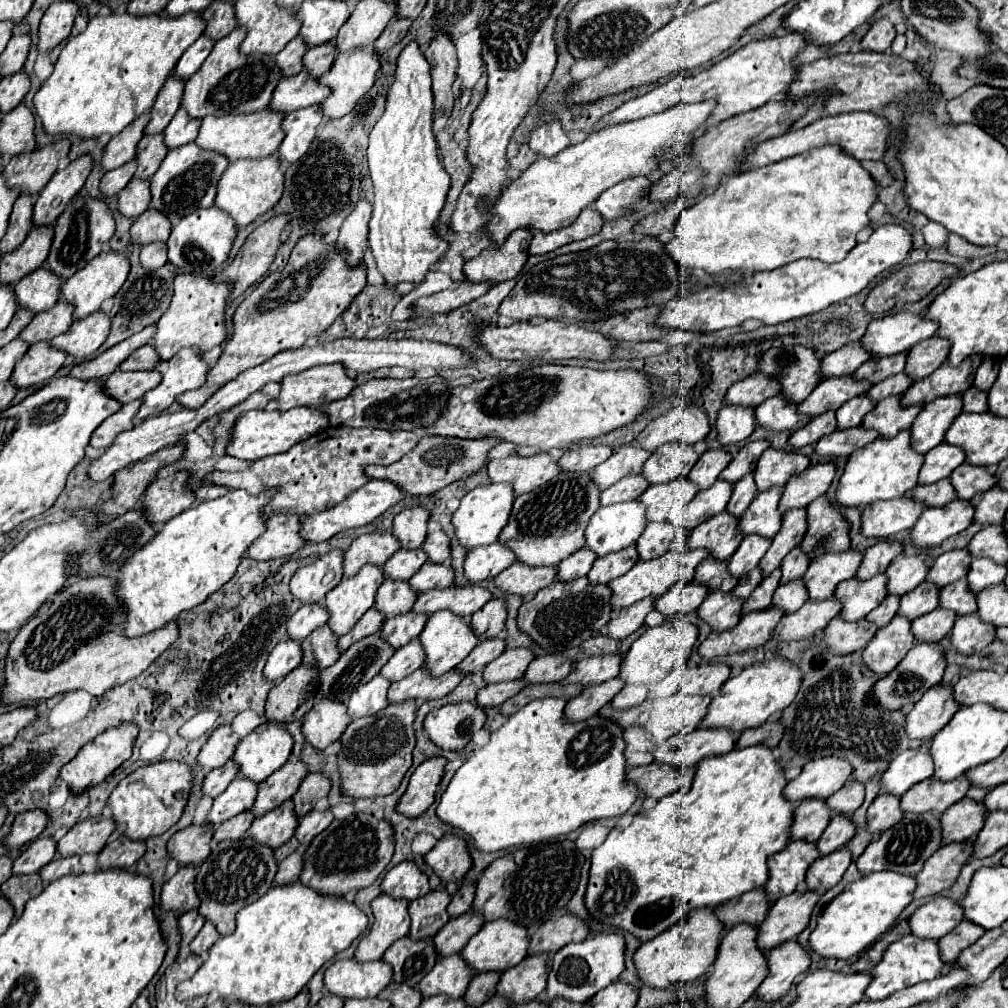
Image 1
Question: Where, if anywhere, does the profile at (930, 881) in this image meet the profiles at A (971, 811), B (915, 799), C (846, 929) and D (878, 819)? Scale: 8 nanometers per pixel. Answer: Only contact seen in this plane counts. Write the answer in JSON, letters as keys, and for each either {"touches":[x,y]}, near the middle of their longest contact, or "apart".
{"A":{"touches":[959,841]},"B":"apart","C":{"touches":[915,888]},"D":"apart"}

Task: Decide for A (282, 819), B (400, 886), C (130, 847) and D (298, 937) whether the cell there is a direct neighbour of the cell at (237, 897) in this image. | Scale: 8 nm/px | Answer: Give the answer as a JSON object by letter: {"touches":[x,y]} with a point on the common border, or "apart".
{"A":{"touches":[259,841]},"B":"apart","C":"apart","D":{"touches":[244,907]}}

